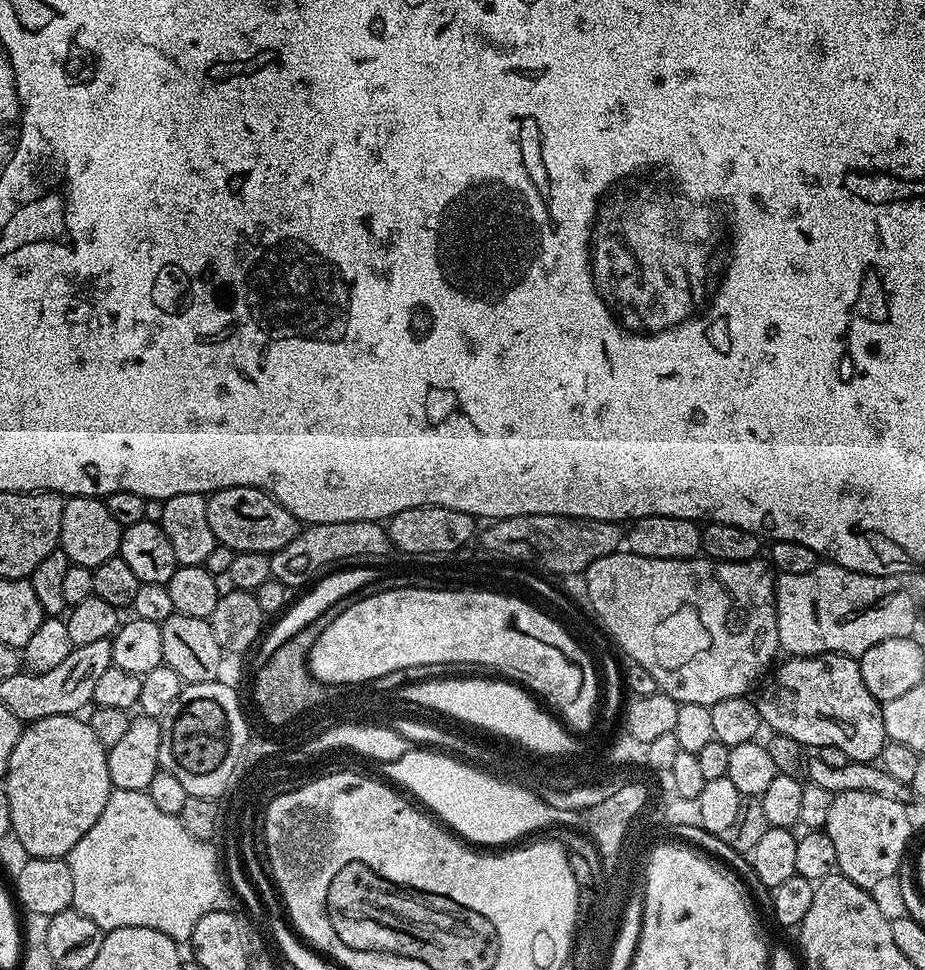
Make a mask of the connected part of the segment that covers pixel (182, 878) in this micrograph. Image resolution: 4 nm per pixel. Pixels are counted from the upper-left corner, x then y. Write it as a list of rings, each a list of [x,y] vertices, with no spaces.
[[[113,788],[106,807],[98,814],[98,822],[78,838],[78,842],[68,851],[67,862],[74,878],[74,898],[72,907],[86,914],[90,922],[98,922],[105,932],[126,926],[146,926],[158,930],[177,942],[191,941],[194,926],[202,914],[228,908],[229,889],[222,871],[221,853],[216,853],[215,843],[199,840],[182,826],[179,816],[165,814],[150,802],[147,791],[122,790]]]

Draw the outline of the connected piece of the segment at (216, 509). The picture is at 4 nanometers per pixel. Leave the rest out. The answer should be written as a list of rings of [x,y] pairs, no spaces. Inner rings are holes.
[[[250,486],[223,488],[207,497],[206,519],[214,530],[217,544],[225,544],[233,552],[263,552],[282,550],[296,537],[298,521],[268,492]]]

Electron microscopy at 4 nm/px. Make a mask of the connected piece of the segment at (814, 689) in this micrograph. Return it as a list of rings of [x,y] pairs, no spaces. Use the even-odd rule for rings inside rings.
[[[825,652],[823,656],[794,656],[785,659],[785,664],[780,669],[777,667],[771,673],[772,681],[761,690],[760,696],[755,697],[756,709],[760,715],[763,727],[765,729],[773,728],[771,731],[778,736],[785,736],[790,738],[794,743],[803,746],[805,749],[817,750],[824,746],[838,746],[839,749],[844,750],[848,755],[849,761],[852,762],[872,762],[879,757],[879,754],[888,740],[888,735],[884,729],[882,722],[882,704],[874,698],[874,694],[870,694],[870,690],[866,690],[866,682],[862,682],[862,670],[860,669],[860,662],[857,657],[844,656],[841,652]]]

